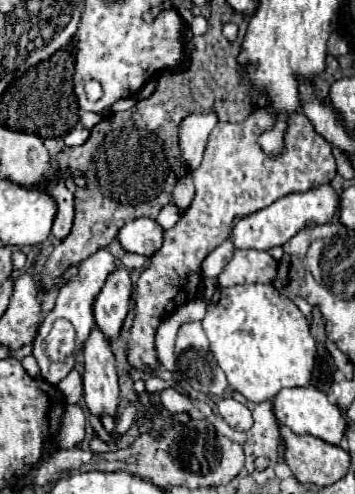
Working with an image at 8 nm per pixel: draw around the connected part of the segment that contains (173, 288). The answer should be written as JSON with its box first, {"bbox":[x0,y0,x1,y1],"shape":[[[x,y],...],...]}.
{"bbox":[128,109,336,373],"shape":[[[258,109],[254,111],[246,121],[242,123],[218,123],[214,131],[210,133],[204,161],[202,165],[192,173],[194,185],[196,185],[196,197],[190,203],[186,211],[182,211],[182,217],[178,223],[164,231],[164,245],[160,251],[156,251],[150,257],[148,267],[142,271],[138,283],[136,283],[136,313],[134,313],[134,323],[130,327],[128,335],[128,363],[140,373],[154,373],[158,359],[154,355],[154,335],[160,323],[170,317],[176,309],[182,305],[198,299],[204,295],[202,287],[202,261],[206,259],[206,253],[218,245],[218,241],[226,241],[230,235],[230,229],[234,225],[234,219],[248,217],[250,213],[256,213],[268,205],[272,205],[276,199],[288,195],[288,193],[298,193],[298,191],[308,191],[312,187],[318,187],[322,183],[330,183],[336,177],[336,159],[332,155],[332,147],[314,131],[312,123],[302,115],[302,113],[292,113],[288,117],[288,127],[284,133],[284,151],[270,157],[264,153],[264,149],[258,145],[258,137],[266,131],[272,129],[276,121],[276,113],[272,109]]]}

